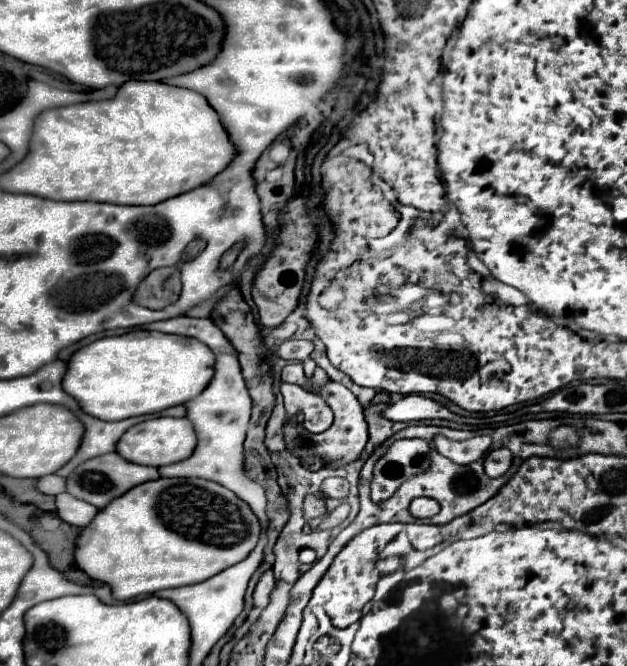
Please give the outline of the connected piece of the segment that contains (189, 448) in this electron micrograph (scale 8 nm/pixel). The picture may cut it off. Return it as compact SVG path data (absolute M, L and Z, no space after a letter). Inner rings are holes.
M150 418L146 422L140 422L132 426L120 440L118 440L118 454L126 460L132 460L134 464L144 466L168 466L180 460L186 460L192 456L194 448L198 444L194 426L186 418Z

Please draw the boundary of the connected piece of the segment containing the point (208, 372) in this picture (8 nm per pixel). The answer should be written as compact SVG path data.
M132 330L122 336L100 338L80 348L68 362L62 386L80 402L86 414L100 420L122 420L186 404L186 400L206 390L212 378L214 354L200 340Z

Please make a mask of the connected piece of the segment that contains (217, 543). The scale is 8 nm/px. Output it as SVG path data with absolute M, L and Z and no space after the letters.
M158 478L128 490L124 496L102 508L80 532L74 558L90 578L108 584L114 598L124 602L138 596L152 596L164 588L178 588L208 580L242 562L248 552L254 550L258 538L260 522L256 514L232 490L204 478Z

